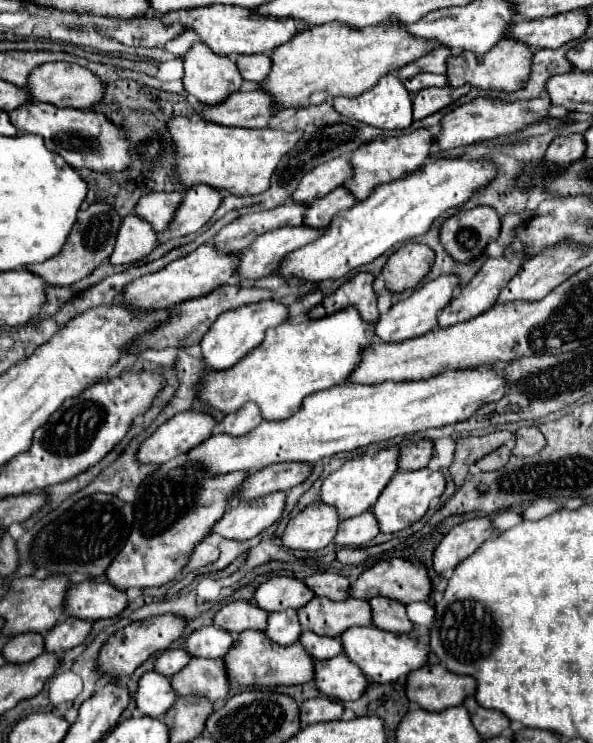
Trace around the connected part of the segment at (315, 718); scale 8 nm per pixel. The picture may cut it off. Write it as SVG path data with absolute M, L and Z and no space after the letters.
M312 698L300 706L302 724L340 720L342 712L344 712L344 706L336 700L330 700L330 698Z

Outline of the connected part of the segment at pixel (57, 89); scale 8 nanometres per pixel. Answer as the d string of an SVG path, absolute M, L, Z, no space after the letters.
M50 62L32 70L32 74L28 76L26 90L32 102L46 102L60 108L92 108L92 104L100 102L104 94L104 84L100 82L100 78L96 78L92 72L78 64Z

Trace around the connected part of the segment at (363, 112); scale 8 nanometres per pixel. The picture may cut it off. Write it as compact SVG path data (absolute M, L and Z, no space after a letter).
M394 74L380 78L380 82L374 88L362 92L356 98L344 98L344 96L334 98L332 106L342 116L356 118L358 122L364 122L368 126L382 128L382 130L404 130L412 124L412 98L410 98L408 90L404 88L404 84Z

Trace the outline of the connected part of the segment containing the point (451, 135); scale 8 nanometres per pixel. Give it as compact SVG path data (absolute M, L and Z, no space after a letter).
M540 96L540 98L532 98L532 100L518 100L518 102L476 98L468 104L454 108L452 112L448 112L440 120L442 130L432 138L432 144L438 150L452 150L452 148L458 148L458 146L470 146L472 142L492 140L496 136L510 136L510 134L522 130L524 126L540 122L542 118L546 118L548 110L550 110L548 96Z

